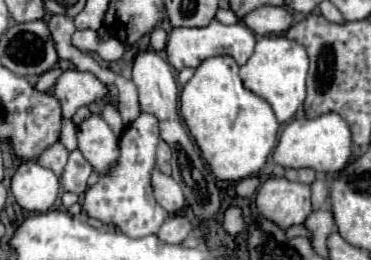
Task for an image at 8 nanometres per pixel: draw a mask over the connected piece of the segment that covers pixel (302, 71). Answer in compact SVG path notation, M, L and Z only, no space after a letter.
M272 35L272 37L258 39L252 57L246 61L246 65L240 67L240 79L246 89L250 89L252 93L256 93L258 97L270 103L278 123L286 123L294 117L298 107L304 103L306 71L308 71L306 49L300 43L286 39L284 35Z

